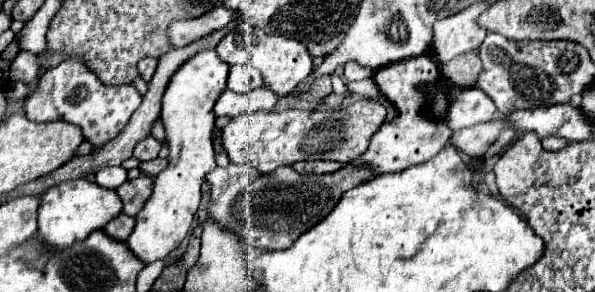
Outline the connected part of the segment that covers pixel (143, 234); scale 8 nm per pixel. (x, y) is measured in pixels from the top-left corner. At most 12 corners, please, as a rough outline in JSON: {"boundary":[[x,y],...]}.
{"boundary":[[185,62],[163,96],[169,166],[129,250],[165,258],[189,232],[215,168],[213,106],[229,66]]}

